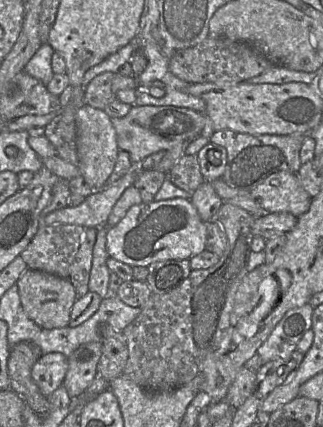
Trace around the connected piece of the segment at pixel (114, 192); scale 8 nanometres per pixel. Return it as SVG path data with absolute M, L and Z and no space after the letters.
M135 167L110 186L105 184L101 191L94 191L85 197L80 205L53 211L46 217L45 224L77 224L84 228L107 228L107 221L115 203L127 188L134 185L138 171Z

